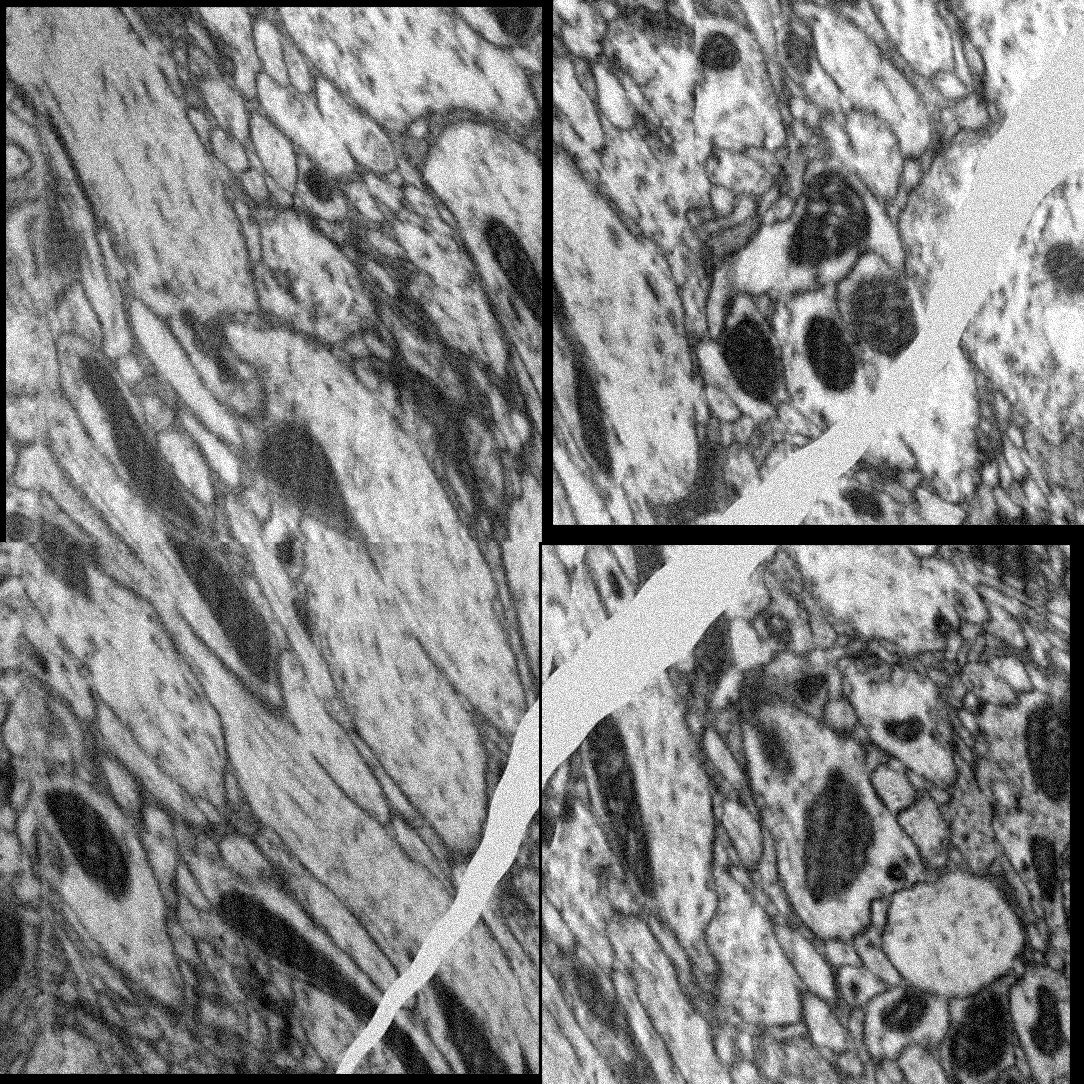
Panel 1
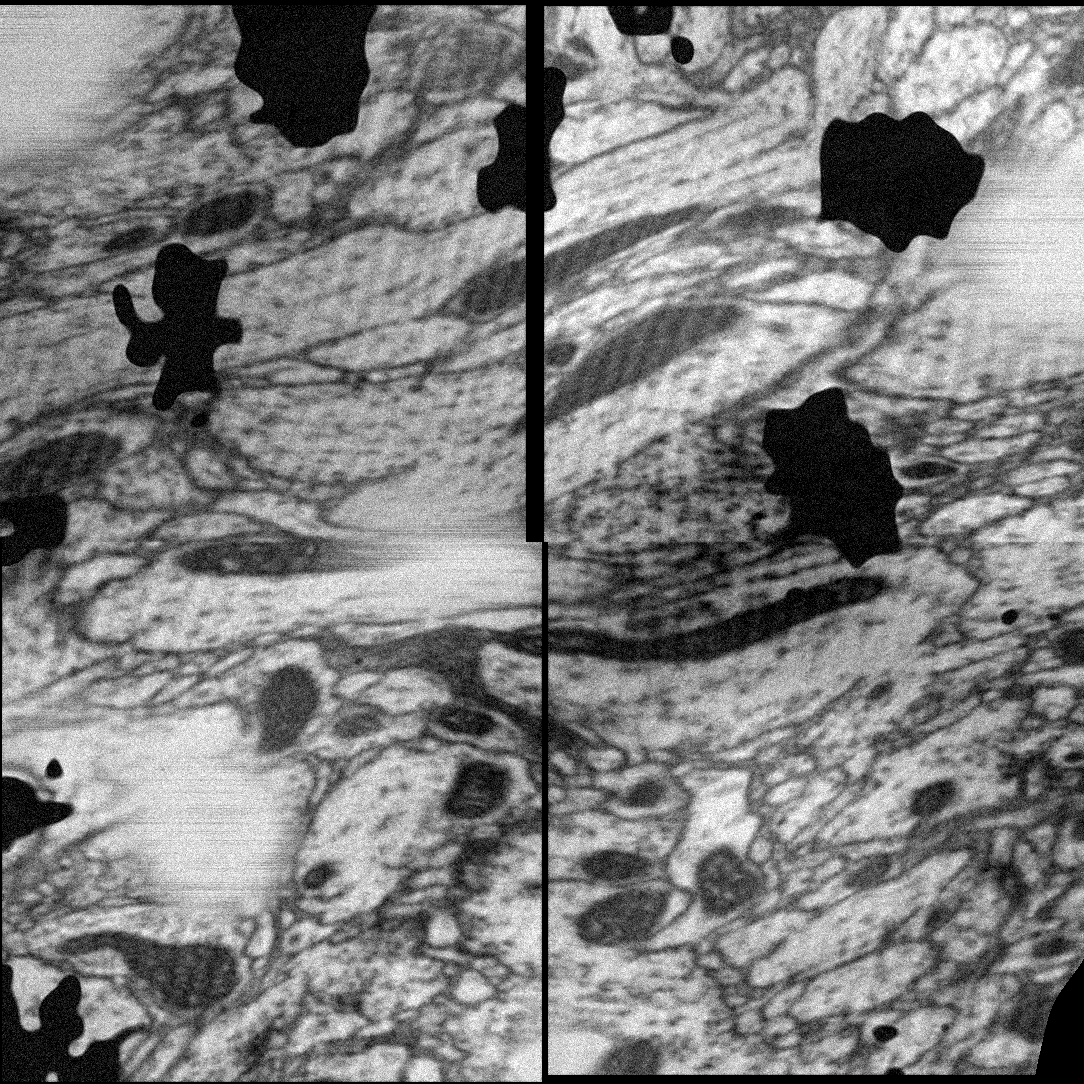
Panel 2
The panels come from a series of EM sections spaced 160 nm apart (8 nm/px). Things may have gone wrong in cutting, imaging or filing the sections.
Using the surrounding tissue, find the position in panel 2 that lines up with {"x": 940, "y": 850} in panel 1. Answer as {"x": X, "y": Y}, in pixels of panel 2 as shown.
{"x": 102, "y": 849}

